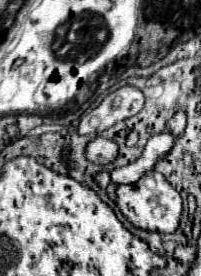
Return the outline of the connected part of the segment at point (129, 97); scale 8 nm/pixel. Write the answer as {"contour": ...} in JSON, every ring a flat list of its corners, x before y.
{"contour":[[124,85,110,95,90,113,81,117,77,131,80,135,100,134,115,124,136,115,144,107,144,95,134,85]]}

